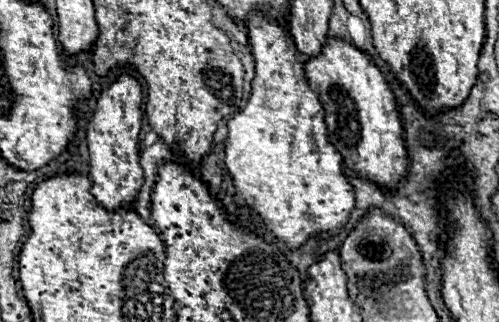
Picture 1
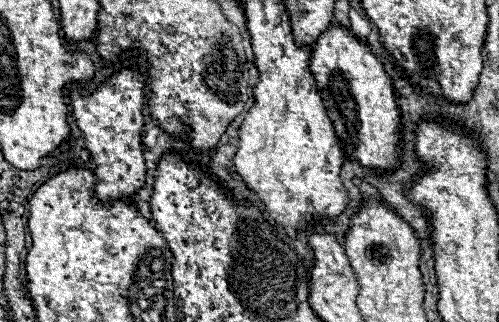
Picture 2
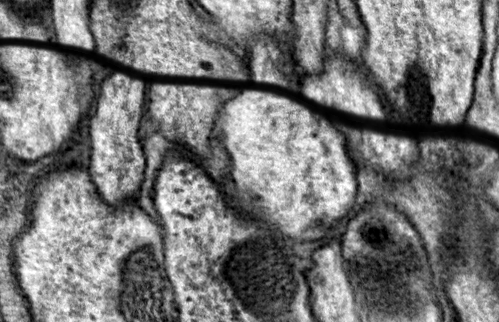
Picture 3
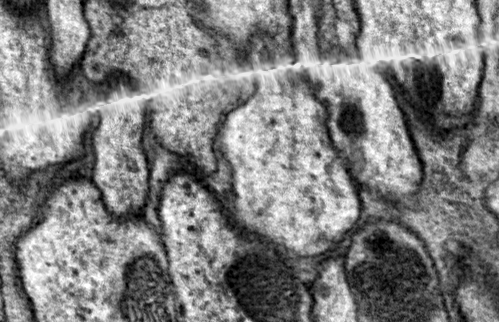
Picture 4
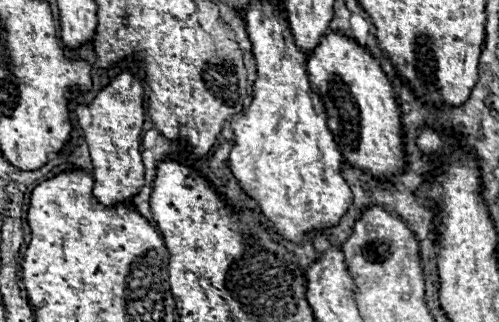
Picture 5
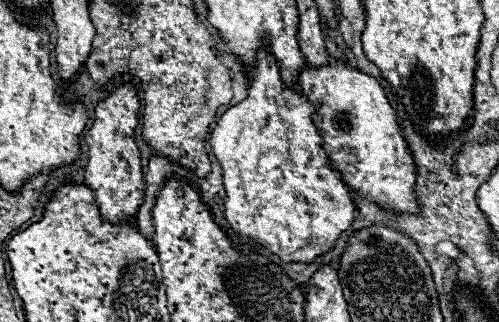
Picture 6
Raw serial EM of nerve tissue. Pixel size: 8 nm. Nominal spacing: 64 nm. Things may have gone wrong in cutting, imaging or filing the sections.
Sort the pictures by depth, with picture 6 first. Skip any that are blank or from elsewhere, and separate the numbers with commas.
6, 4, 3, 1, 5, 2

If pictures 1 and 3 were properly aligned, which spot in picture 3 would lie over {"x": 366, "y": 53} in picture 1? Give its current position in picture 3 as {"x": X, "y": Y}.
{"x": 364, "y": 67}

